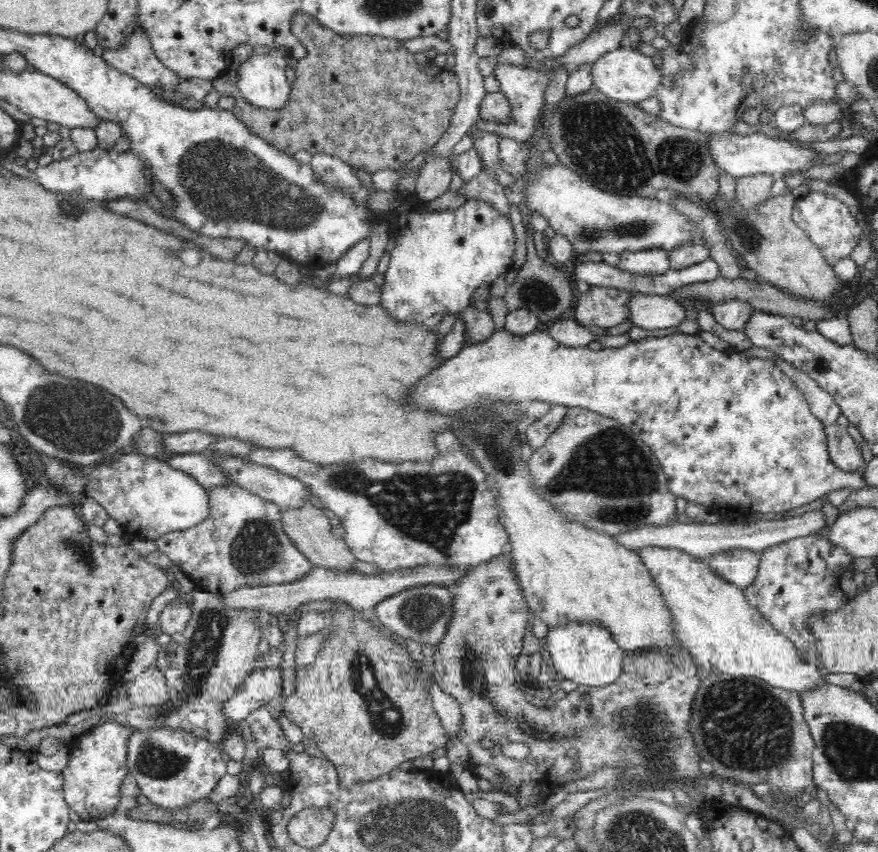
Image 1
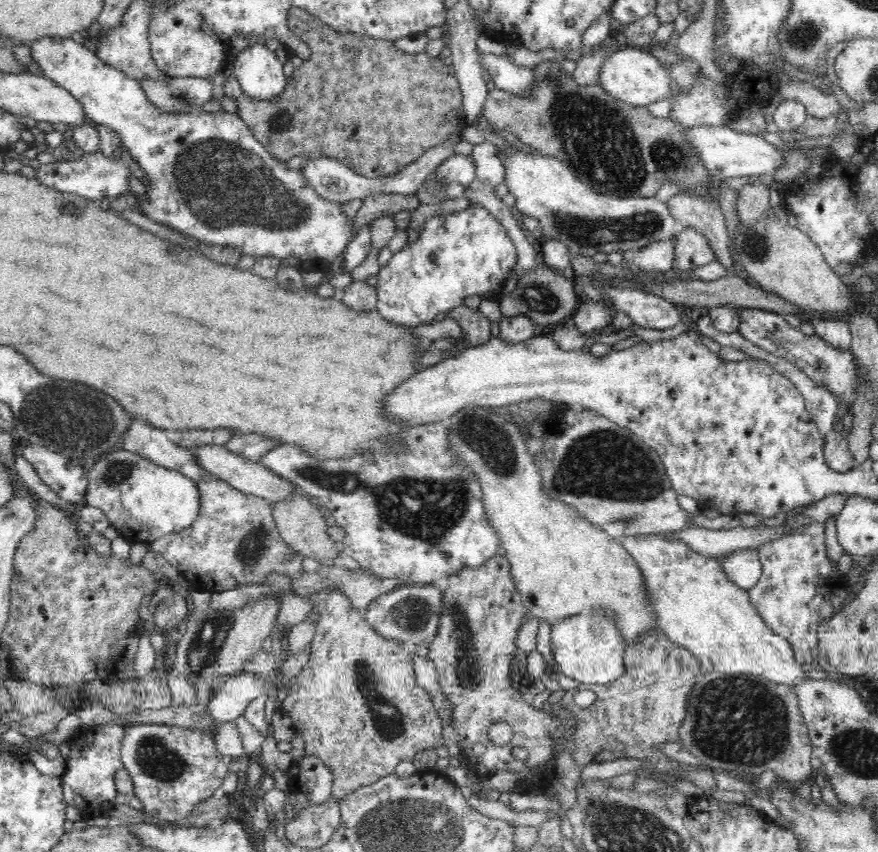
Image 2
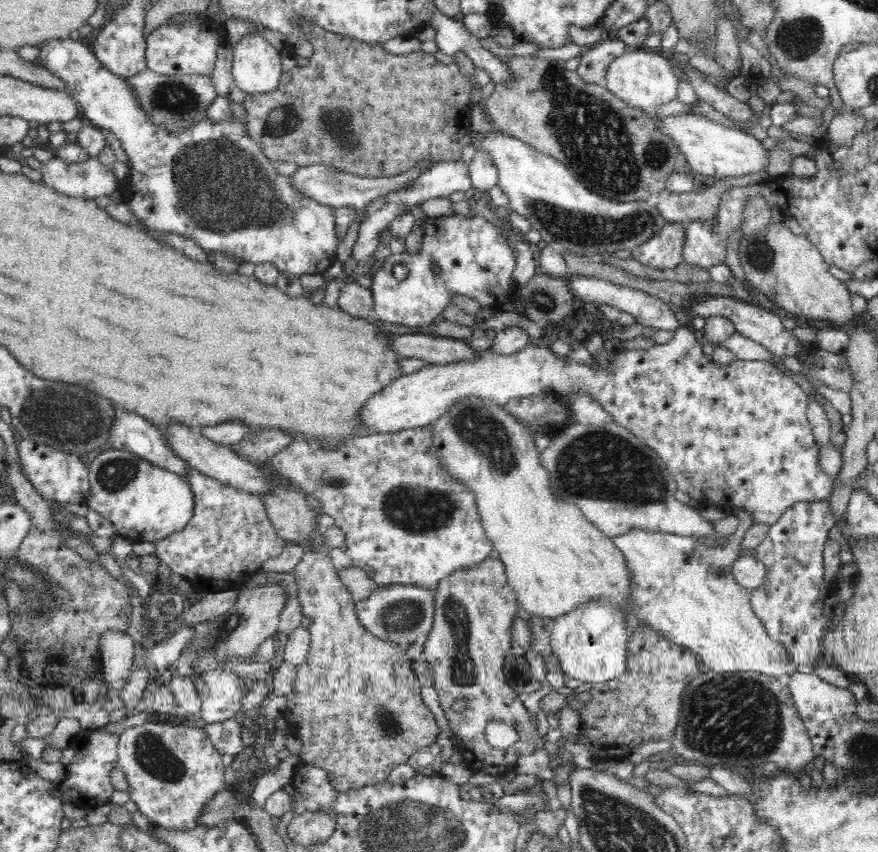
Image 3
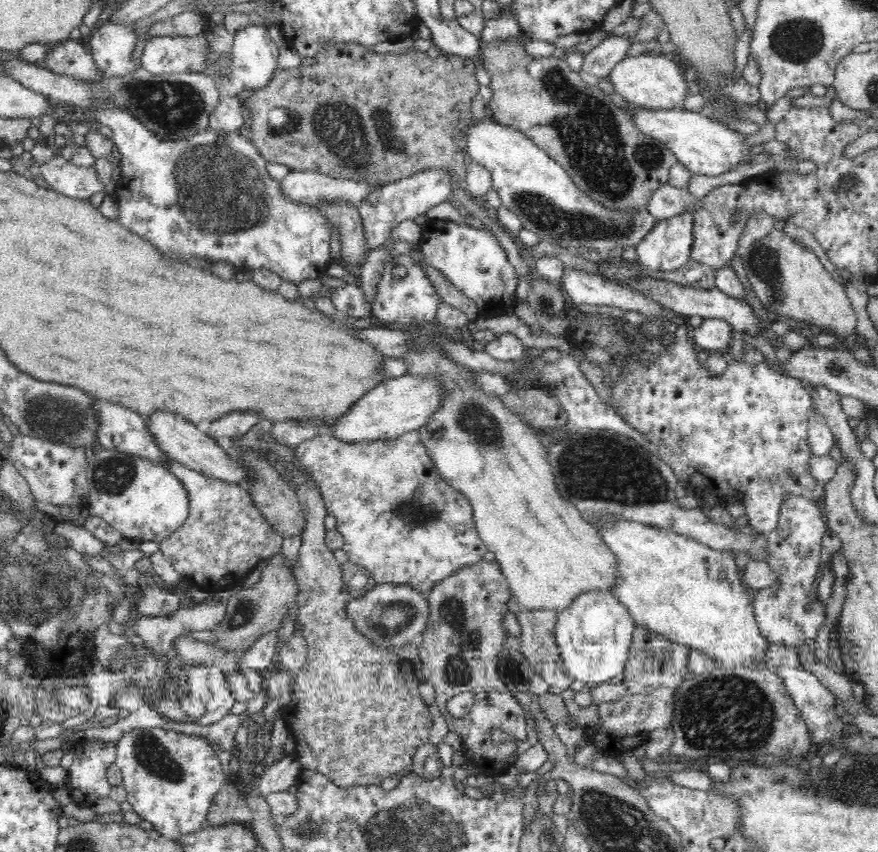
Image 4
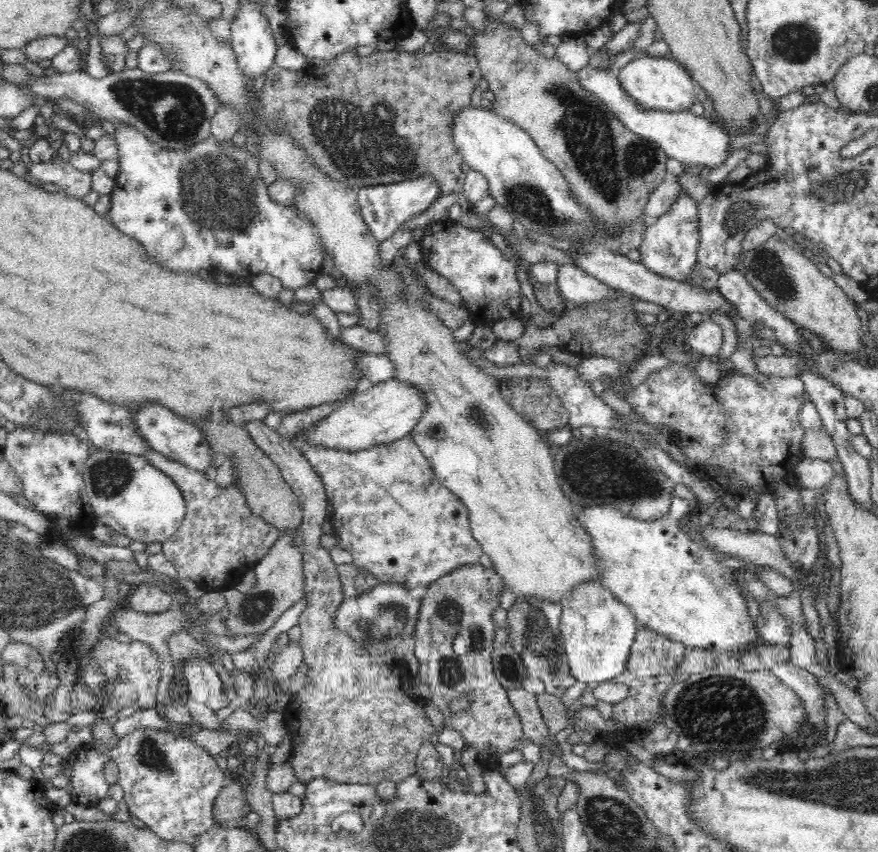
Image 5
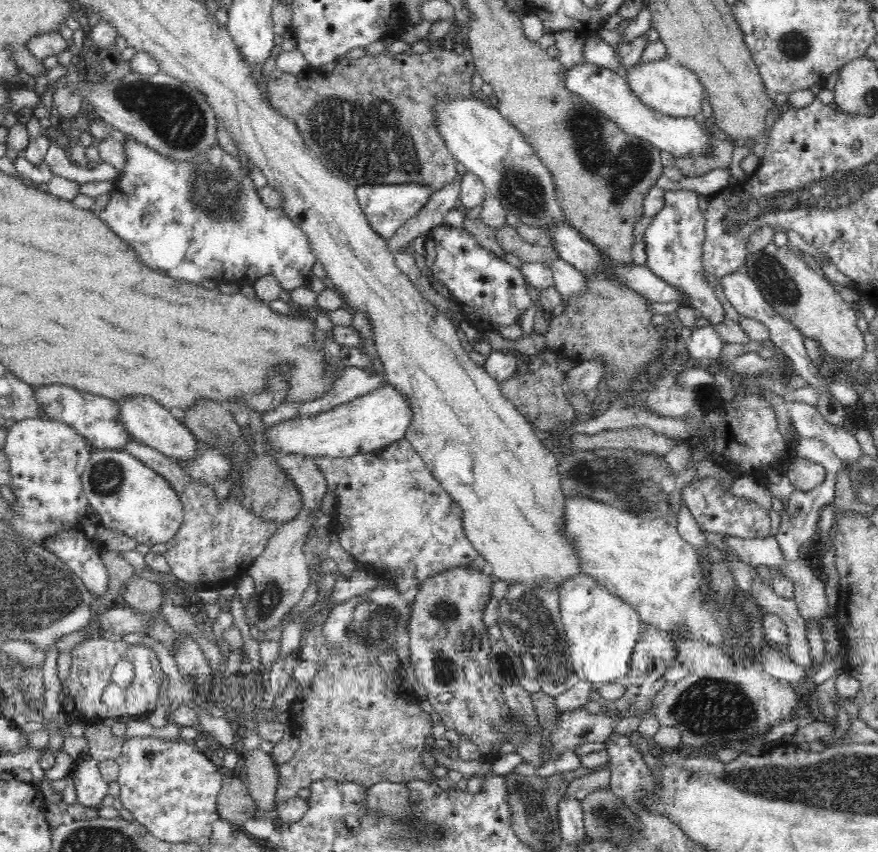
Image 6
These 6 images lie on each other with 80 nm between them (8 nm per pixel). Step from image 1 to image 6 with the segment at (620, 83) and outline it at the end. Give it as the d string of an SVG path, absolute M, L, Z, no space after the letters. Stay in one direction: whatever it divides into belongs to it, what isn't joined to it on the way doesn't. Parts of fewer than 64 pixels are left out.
M654 60L654 62L640 62L630 66L624 73L628 88L653 111L676 115L695 116L702 111L702 104L705 96L703 86L697 76L688 68L679 65L671 60Z

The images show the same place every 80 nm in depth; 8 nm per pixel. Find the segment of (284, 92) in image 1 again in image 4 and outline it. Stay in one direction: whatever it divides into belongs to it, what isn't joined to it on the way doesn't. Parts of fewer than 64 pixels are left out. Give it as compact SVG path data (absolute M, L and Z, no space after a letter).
M256 18L247 28L244 28L238 35L233 37L233 48L231 54L233 57L232 69L229 74L237 83L239 88L248 90L262 90L272 82L278 67L278 48L263 24Z

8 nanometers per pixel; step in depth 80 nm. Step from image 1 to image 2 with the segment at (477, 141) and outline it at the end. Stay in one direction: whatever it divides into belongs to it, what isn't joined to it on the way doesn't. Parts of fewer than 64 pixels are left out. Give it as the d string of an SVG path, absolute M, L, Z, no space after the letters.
M488 140L473 146L471 155L476 163L478 179L503 186L504 178L506 178L506 165L500 154L499 148Z

